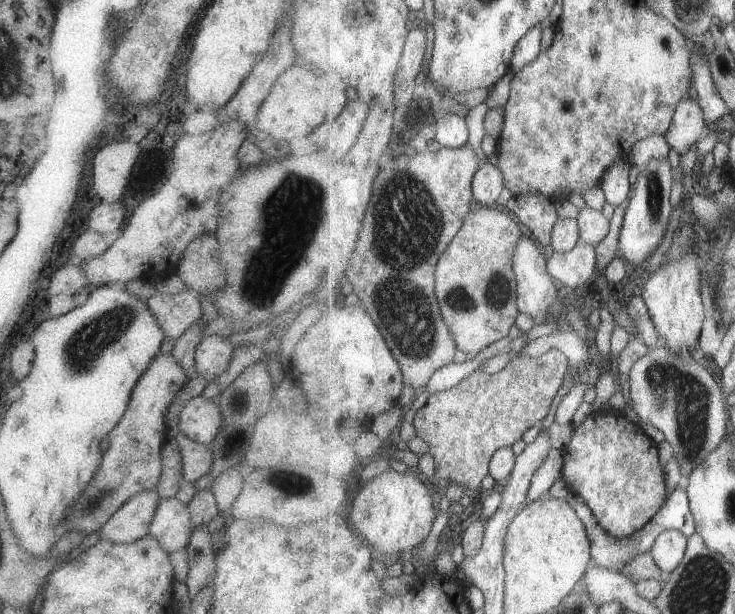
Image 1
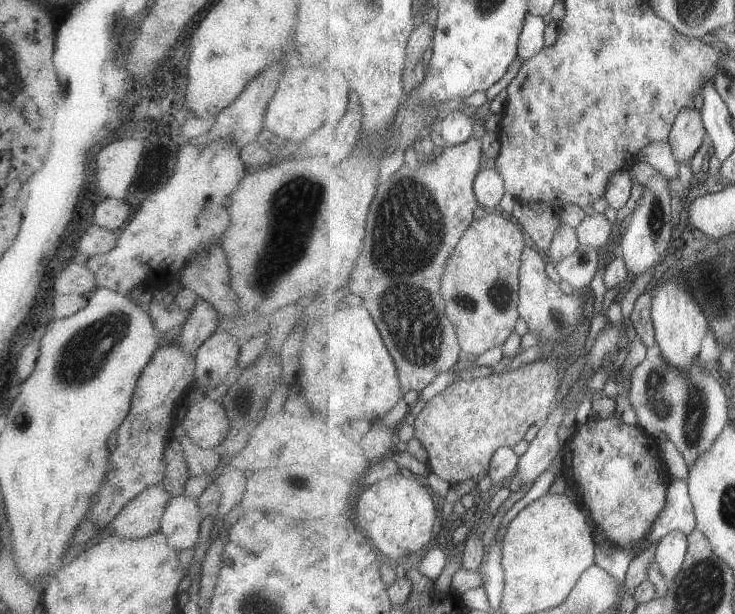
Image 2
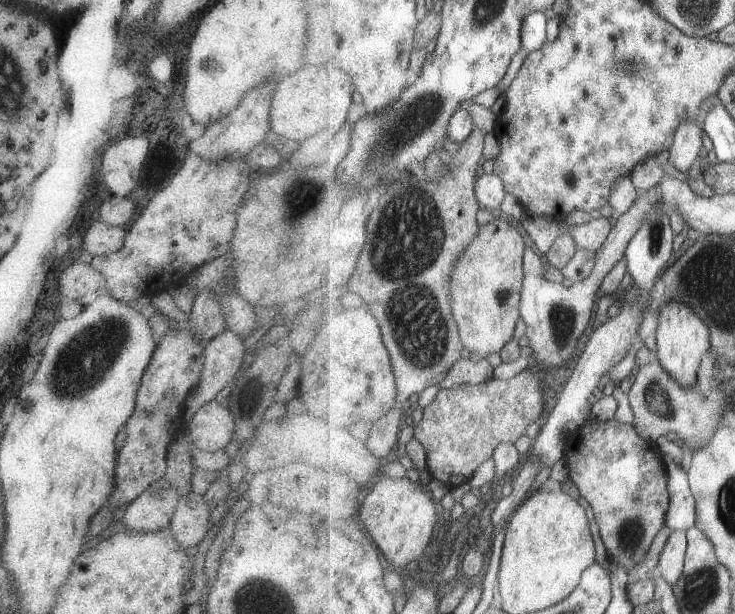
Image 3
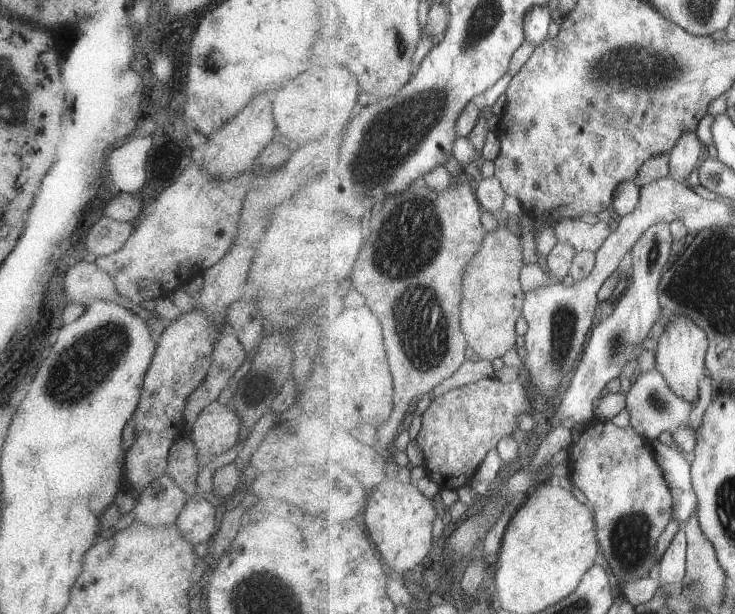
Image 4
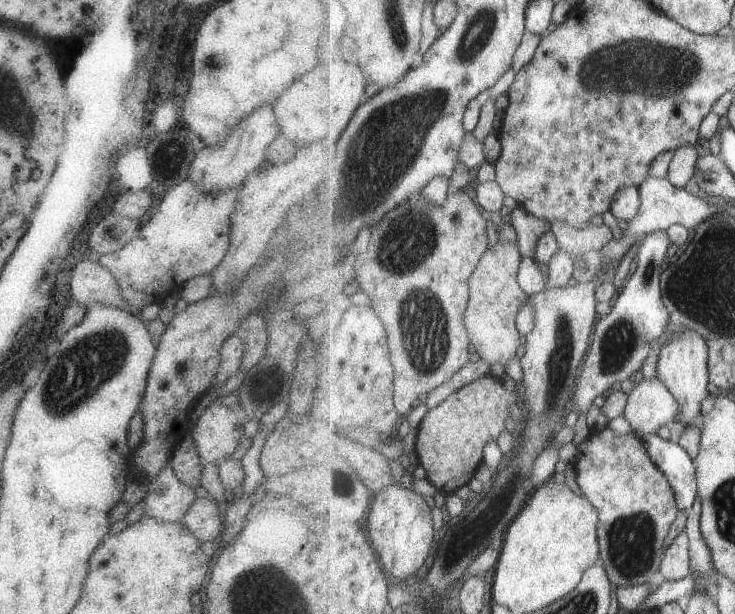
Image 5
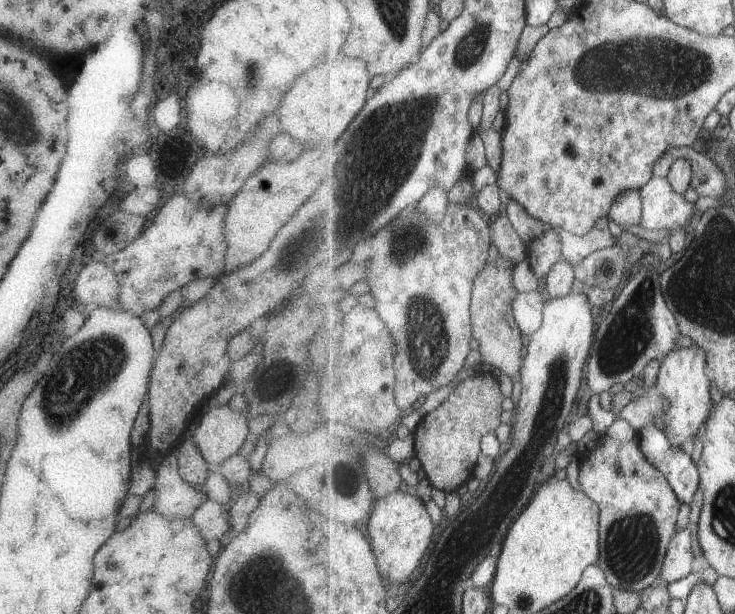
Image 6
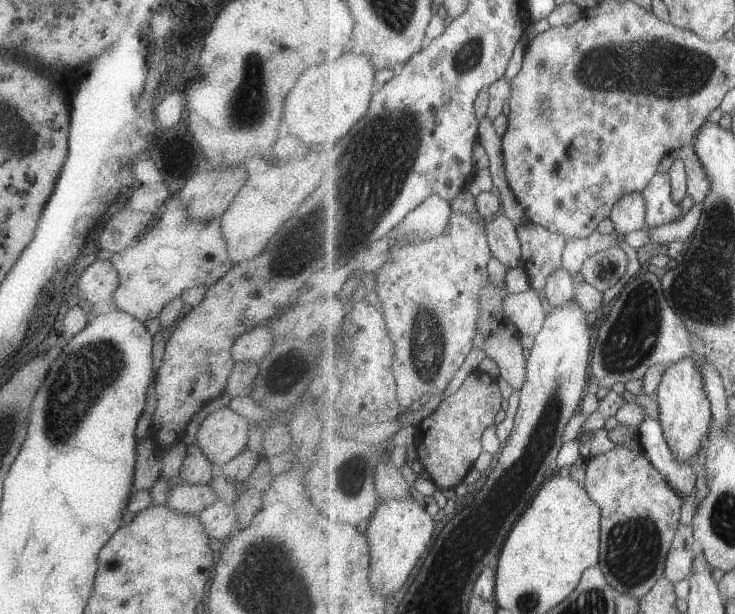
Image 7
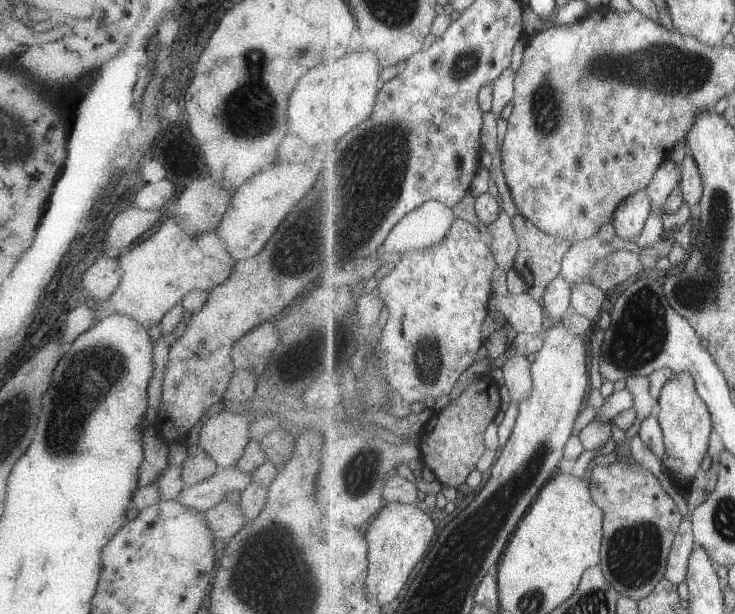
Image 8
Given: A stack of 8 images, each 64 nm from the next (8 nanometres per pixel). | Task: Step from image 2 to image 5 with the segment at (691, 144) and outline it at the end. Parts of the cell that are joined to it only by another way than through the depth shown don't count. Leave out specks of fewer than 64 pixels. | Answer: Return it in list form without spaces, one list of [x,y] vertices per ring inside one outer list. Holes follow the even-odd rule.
[[[703,143],[685,145],[675,150],[667,177],[677,188],[685,188],[691,182],[691,178],[694,178],[697,159],[703,152]]]

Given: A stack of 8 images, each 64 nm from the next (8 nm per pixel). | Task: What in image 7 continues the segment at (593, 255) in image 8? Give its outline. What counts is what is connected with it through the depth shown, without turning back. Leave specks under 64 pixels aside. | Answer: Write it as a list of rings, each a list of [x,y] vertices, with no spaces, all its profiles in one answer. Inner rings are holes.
[[[599,231],[593,232],[590,237],[565,237],[565,250],[561,256],[561,268],[566,268],[573,275],[580,274],[585,261],[594,254],[607,250],[610,246],[617,246],[617,234],[604,235]]]

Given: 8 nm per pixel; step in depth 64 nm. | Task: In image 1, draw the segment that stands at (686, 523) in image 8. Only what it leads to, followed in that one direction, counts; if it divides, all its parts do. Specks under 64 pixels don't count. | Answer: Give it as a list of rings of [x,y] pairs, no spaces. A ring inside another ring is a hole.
[[[671,529],[658,536],[650,553],[664,577],[670,575],[681,564],[687,547],[688,536],[683,531]]]

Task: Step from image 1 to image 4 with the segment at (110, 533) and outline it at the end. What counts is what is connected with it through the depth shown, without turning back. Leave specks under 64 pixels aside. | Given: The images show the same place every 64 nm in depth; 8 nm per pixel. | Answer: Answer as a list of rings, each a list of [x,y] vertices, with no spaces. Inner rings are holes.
[[[166,472],[160,474],[138,494],[131,510],[133,522],[149,526],[172,525],[187,499],[188,495]]]

